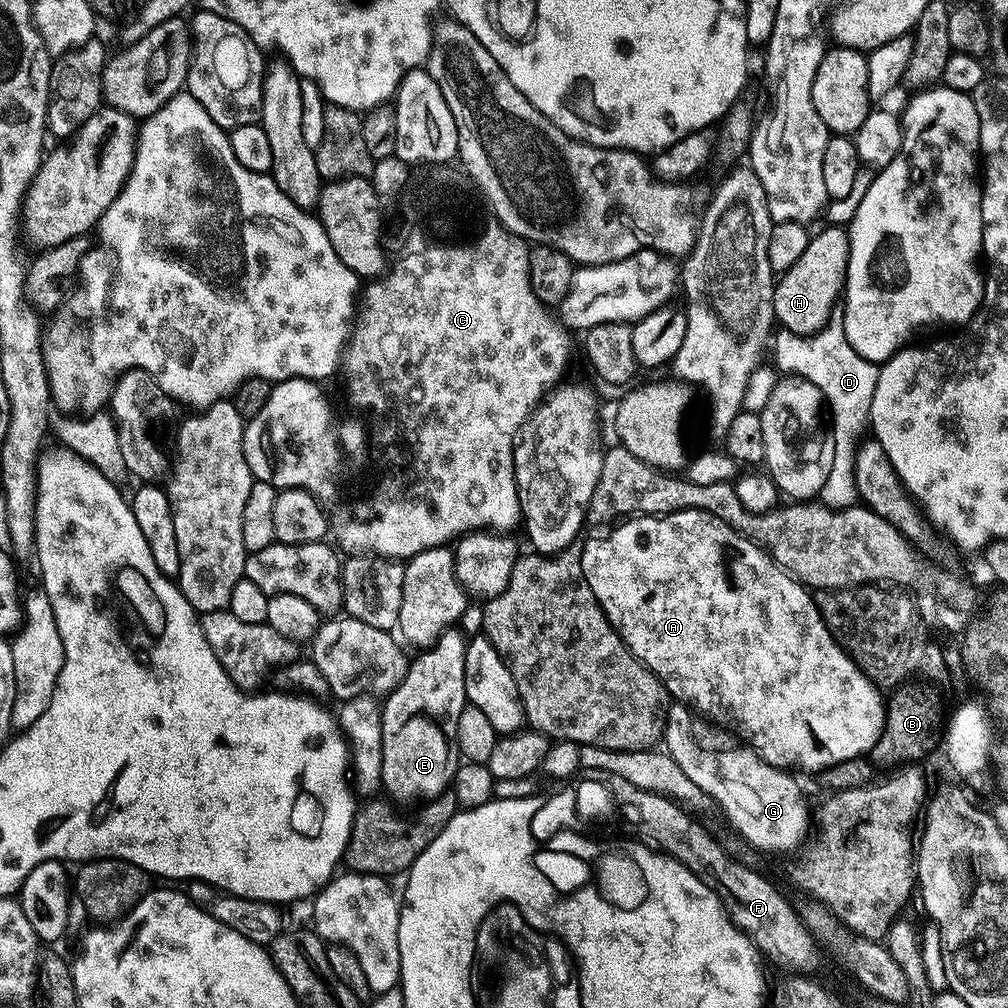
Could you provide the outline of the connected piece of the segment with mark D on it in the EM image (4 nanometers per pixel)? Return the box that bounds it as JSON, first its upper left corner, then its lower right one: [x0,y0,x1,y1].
[772,309,879,508]

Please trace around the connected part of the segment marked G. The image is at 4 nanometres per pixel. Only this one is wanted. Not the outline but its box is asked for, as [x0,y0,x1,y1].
[663,703,808,852]

